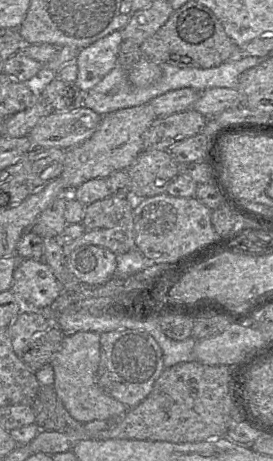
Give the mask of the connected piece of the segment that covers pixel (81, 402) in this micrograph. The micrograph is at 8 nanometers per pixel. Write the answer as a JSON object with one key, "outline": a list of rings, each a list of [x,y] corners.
{"outline":[[[76,332],[66,334],[59,350],[51,360],[54,371],[53,388],[69,414],[82,424],[125,415],[127,406],[103,391],[97,381],[100,360],[100,334]]]}

